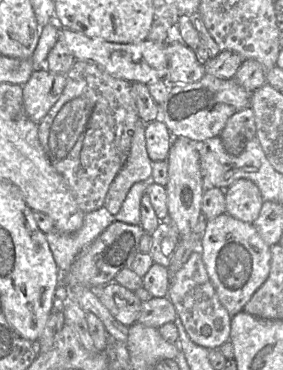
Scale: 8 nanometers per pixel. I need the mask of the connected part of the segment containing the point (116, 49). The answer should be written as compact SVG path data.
M59 28L58 40L66 44L76 60L93 63L109 75L130 83L138 82L147 85L165 80L168 72L166 43L150 40L130 44L113 43L100 38L90 38L67 28Z

